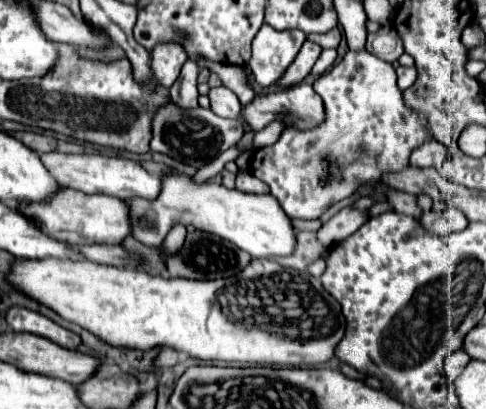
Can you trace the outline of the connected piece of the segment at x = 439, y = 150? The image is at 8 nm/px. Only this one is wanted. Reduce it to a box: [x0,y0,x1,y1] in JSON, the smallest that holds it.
[410,141,446,167]

